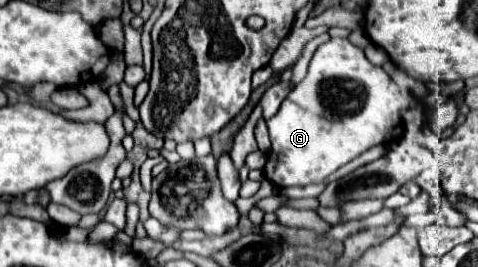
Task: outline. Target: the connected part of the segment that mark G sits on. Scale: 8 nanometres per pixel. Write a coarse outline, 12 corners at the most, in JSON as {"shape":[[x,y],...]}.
{"shape":[[348,39],[316,49],[266,121],[264,177],[322,183],[406,107]]}

